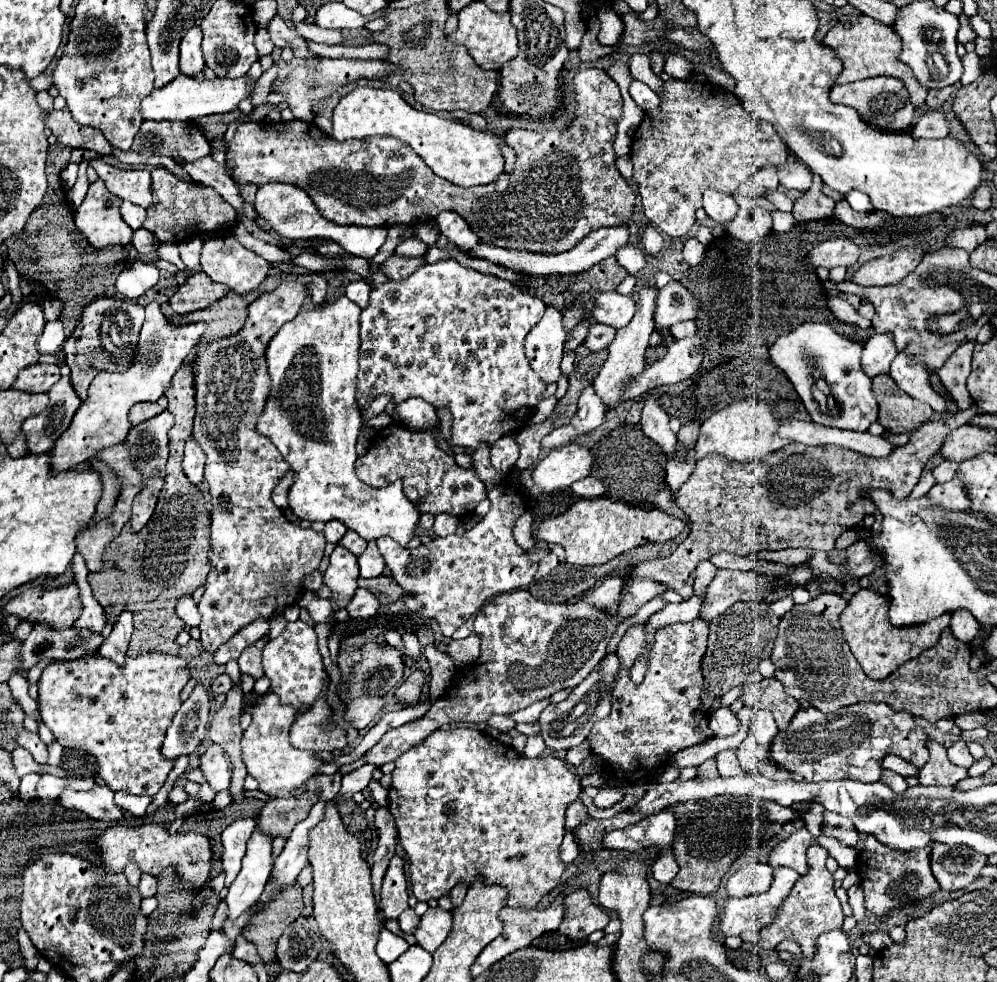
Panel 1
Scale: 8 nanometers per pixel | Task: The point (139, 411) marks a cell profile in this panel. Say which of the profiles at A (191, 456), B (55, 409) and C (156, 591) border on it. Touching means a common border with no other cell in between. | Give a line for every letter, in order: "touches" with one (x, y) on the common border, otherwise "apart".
A: apart
B: apart
C: touches (166, 401)

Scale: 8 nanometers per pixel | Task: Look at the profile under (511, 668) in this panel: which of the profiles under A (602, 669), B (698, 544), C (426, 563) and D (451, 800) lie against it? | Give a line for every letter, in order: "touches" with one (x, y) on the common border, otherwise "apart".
A: touches (591, 671)
B: touches (652, 579)
C: touches (499, 594)
D: touches (427, 737)

